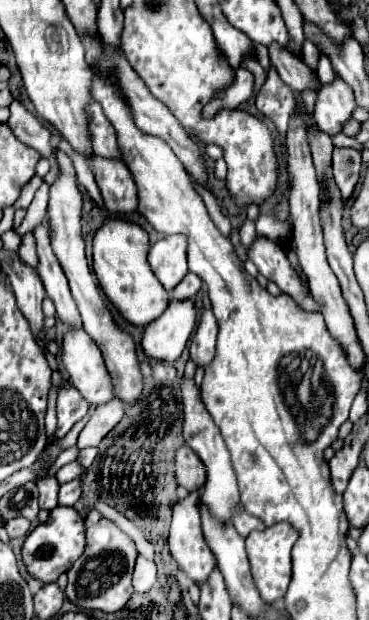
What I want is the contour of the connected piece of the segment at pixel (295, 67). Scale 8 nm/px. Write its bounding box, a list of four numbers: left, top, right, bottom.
[268,42,320,94]

